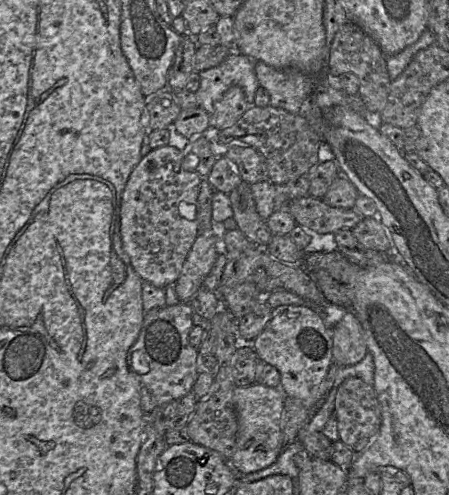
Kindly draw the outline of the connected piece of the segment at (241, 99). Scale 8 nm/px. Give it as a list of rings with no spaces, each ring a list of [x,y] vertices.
[[[230,87],[215,104],[215,110],[211,115],[211,127],[223,130],[233,126],[251,106],[255,105],[247,102],[241,87]]]

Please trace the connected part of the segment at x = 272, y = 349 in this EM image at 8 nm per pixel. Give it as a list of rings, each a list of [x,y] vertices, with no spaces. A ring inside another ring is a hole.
[[[282,305],[273,308],[271,319],[263,332],[252,342],[258,356],[264,363],[271,364],[281,374],[281,389],[286,397],[299,399],[310,411],[317,411],[323,405],[320,400],[320,384],[333,364],[333,331],[327,327],[322,315],[309,305]]]

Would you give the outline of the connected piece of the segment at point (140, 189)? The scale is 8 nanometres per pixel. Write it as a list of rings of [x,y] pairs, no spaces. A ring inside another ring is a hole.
[[[166,145],[153,149],[134,168],[121,198],[121,235],[125,252],[143,281],[166,288],[174,284],[199,235],[198,197],[202,176],[182,167],[183,150]]]

